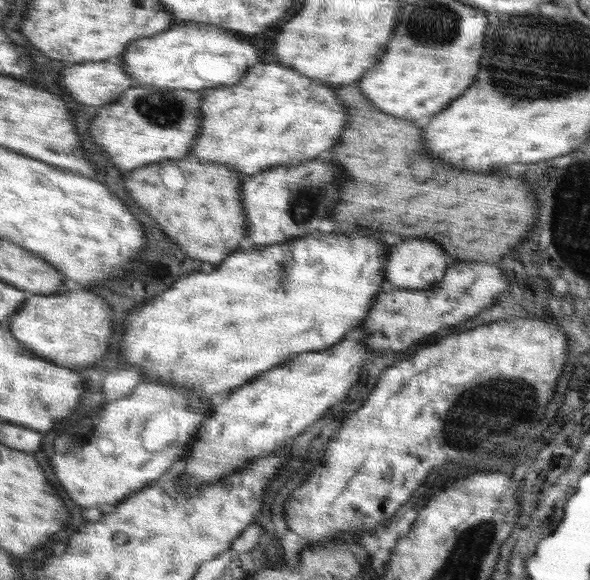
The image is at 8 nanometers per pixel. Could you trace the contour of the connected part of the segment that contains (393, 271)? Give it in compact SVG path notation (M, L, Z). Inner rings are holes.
M411 238L411 240L394 246L394 248L388 248L387 245L384 245L384 252L390 252L390 254L388 254L388 260L384 264L387 282L380 290L382 293L398 289L429 289L432 284L442 280L447 267L450 265L443 246L439 242L427 240L427 238L423 238L423 240Z

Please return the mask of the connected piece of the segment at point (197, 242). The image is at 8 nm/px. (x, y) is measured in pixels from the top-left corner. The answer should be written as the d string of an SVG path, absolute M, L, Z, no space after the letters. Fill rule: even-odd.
M190 155L131 170L124 186L132 200L160 224L162 233L180 244L188 256L214 264L244 247L248 224L240 199L243 177L230 165L204 162Z

